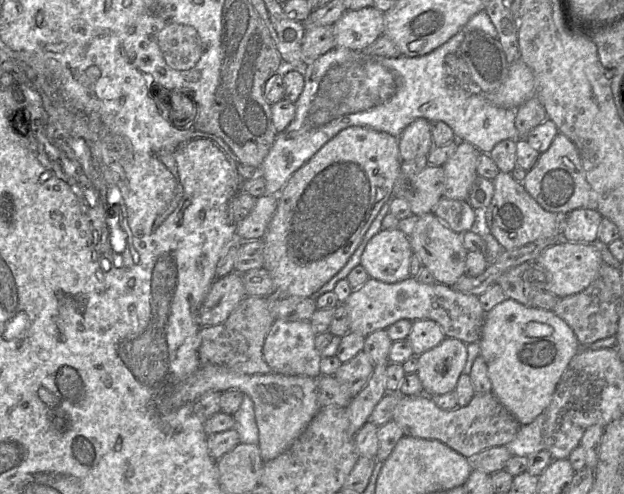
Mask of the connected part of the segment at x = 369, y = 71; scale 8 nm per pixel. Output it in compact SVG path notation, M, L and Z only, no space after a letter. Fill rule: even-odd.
M464 27L457 34L451 37L447 42L445 42L443 45L441 45L440 47L436 48L432 52L423 56L383 57L383 56L377 56L377 55L368 55L362 51L354 51L345 47L334 47L333 49L319 56L315 60L307 61L305 67L302 68L303 75L304 75L304 88L298 100L294 103L296 105L295 117L285 130L277 133L274 143L268 155L266 156L266 158L264 159L264 161L262 162L259 168L259 173L263 176L265 180L266 195L277 195L281 191L281 189L284 187L284 185L286 184L290 176L296 170L298 170L306 162L308 162L334 136L336 136L342 130L351 126L366 127L375 131L385 132L394 137L399 138L399 136L404 131L404 129L418 118L424 118L428 120L429 122L442 121L451 127L451 129L453 130L456 136L456 139L458 139L459 142L468 142L469 144L472 144L473 146L475 146L479 151L481 151L482 153L486 153L486 154L487 153L489 154L493 150L494 146L503 140L506 140L506 139L518 140L519 139L518 132L517 132L516 125L515 125L515 117L516 117L515 110L502 108L493 104L492 102L487 100L487 98L485 97L483 93L471 92L470 90L467 89L467 86L461 86L461 84L458 81L456 81L456 79L451 78L449 75L446 74L444 70L443 62L444 62L445 57L448 54L452 54L452 53L455 54L465 37L465 33L463 29Z

